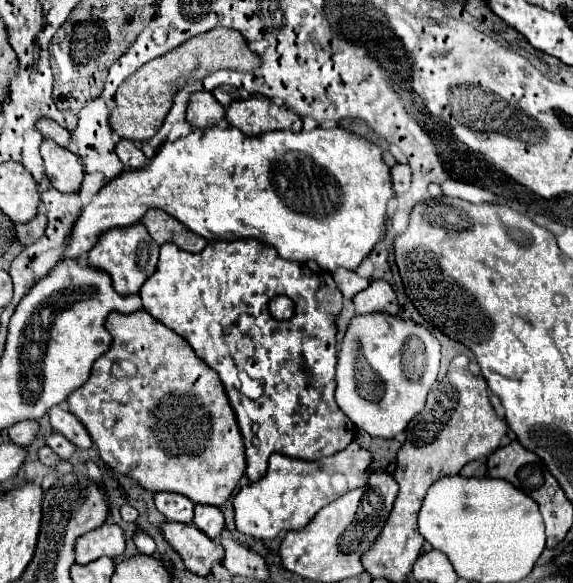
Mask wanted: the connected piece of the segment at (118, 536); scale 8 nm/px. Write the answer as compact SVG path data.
M104 522L100 528L86 532L78 538L76 542L76 562L78 564L88 564L100 556L116 558L124 552L126 542L124 542L124 532L118 524L114 522Z

